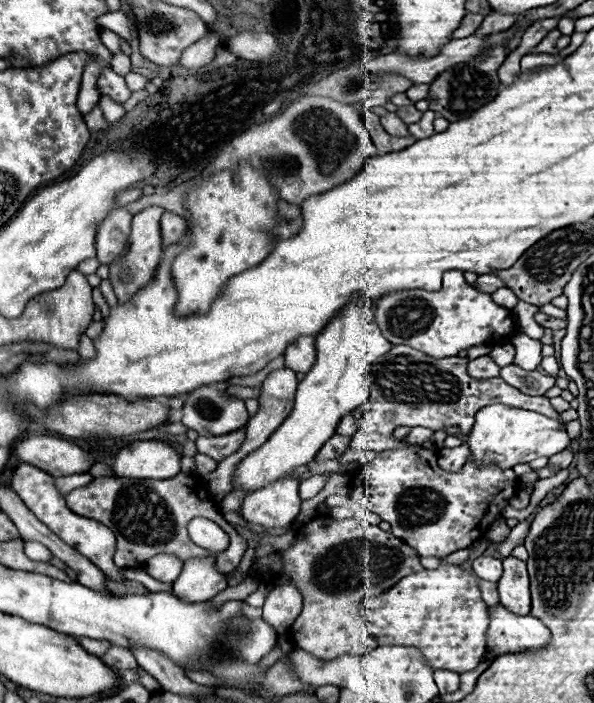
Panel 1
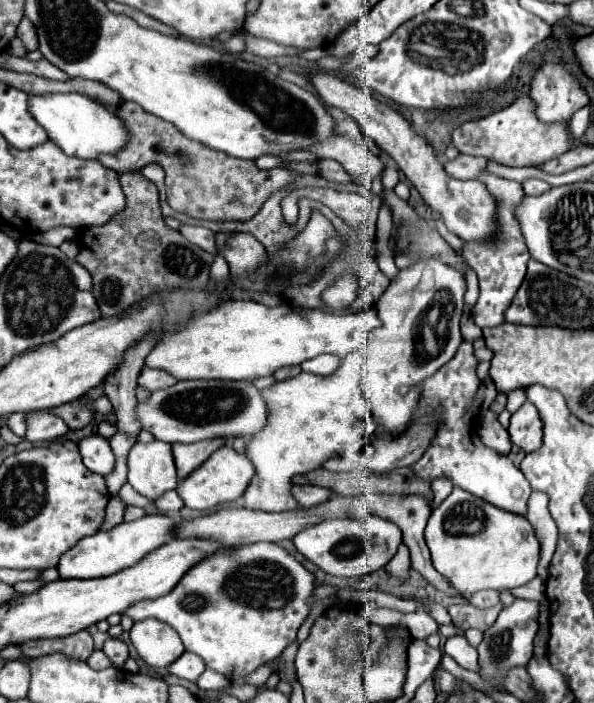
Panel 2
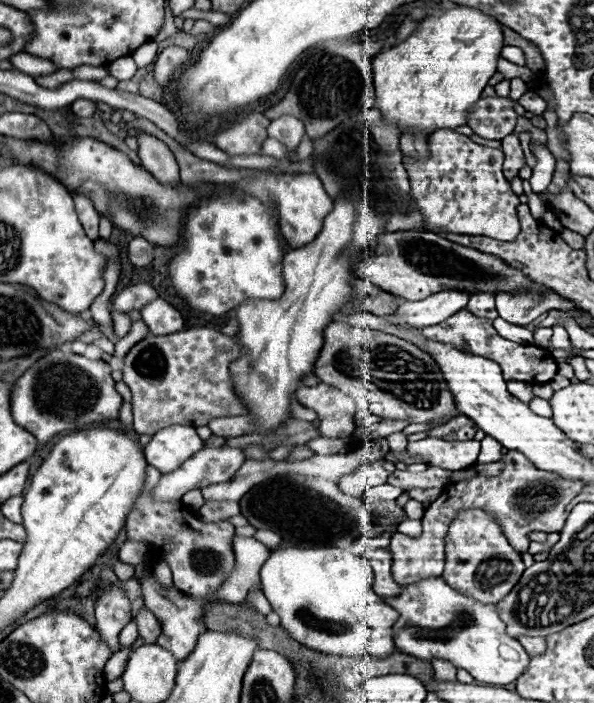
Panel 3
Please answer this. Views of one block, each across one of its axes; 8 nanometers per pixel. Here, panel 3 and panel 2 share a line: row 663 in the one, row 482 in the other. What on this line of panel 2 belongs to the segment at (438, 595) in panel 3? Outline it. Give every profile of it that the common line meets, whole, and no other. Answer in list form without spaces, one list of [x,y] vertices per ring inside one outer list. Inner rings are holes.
[[[462,342],[452,362],[448,362],[448,366],[442,366],[432,378],[428,378],[428,382],[424,382],[424,386],[420,386],[420,402],[414,410],[412,420],[416,420],[416,414],[432,414],[432,410],[438,408],[442,420],[436,428],[432,444],[428,444],[428,450],[424,452],[424,458],[420,458],[420,462],[414,462],[412,470],[416,470],[416,476],[424,478],[426,482],[432,482],[436,478],[448,478],[454,486],[498,508],[526,514],[526,502],[532,488],[526,482],[522,470],[516,468],[508,456],[498,454],[496,450],[486,446],[478,430],[470,426],[470,420],[476,420],[472,414],[472,404],[480,386],[480,378],[476,376],[478,364],[480,360],[474,356],[474,346],[470,342]]]

